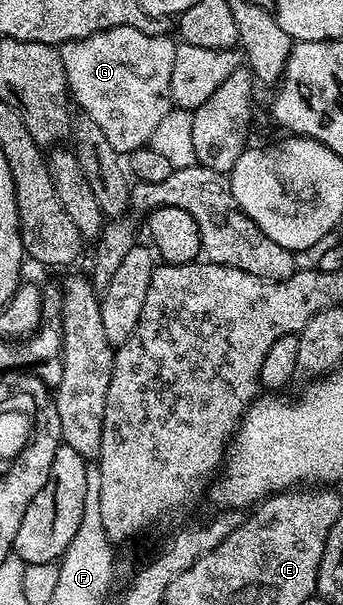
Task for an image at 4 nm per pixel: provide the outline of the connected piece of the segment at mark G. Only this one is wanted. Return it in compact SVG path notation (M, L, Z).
M121 26L108 28L104 32L96 32L87 38L64 42L60 47L66 84L70 88L73 101L83 115L96 124L100 124L108 144L116 148L116 152L129 156L133 150L138 150L149 143L152 132L160 125L160 120L172 108L170 101L170 81L172 80L172 60L174 59L173 37L166 34L145 34L136 28Z

